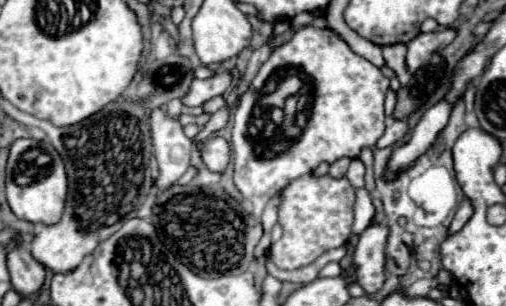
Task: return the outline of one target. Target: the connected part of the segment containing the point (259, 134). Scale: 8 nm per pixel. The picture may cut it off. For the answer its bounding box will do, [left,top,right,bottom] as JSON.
[233,26,389,216]

